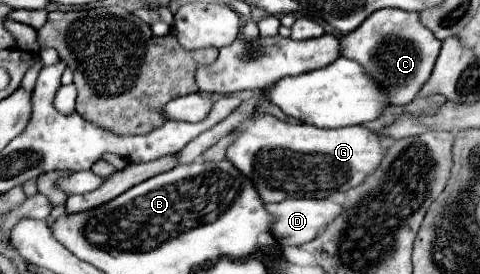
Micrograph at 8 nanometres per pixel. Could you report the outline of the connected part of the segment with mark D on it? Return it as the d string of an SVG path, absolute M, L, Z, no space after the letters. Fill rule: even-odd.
M287 199L269 203L267 211L277 217L273 235L281 245L303 245L335 221L343 209L329 199Z

